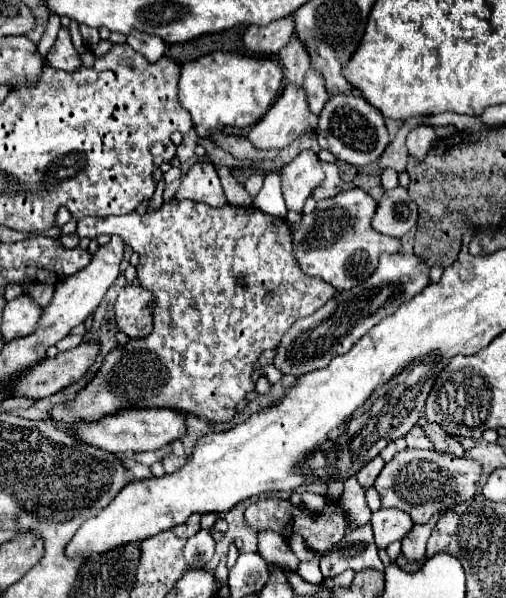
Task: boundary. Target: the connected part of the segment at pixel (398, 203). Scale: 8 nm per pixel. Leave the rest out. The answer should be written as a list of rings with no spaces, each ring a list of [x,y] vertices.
[[[404,187],[390,189],[378,201],[376,213],[372,217],[372,227],[378,233],[390,237],[404,237],[418,221],[416,203],[410,199]]]

